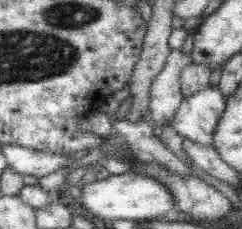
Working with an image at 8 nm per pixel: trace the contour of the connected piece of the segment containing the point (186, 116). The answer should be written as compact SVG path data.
M210 83L182 97L171 124L180 136L211 146L213 128L224 107L224 93L220 91L219 85Z

